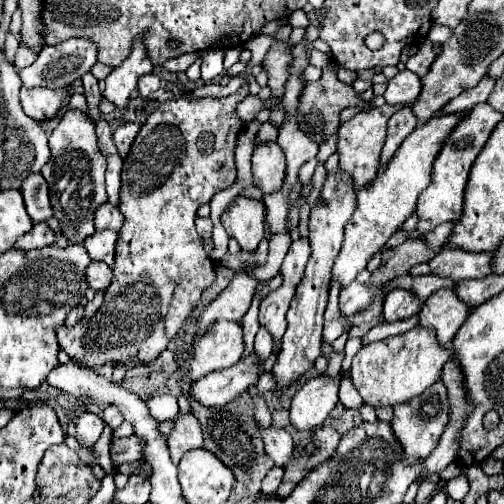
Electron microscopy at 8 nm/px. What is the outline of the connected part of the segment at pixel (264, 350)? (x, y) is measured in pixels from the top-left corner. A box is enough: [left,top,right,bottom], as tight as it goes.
[254,326,272,361]

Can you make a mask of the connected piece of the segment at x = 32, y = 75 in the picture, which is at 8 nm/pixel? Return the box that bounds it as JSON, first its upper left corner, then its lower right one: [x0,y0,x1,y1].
[18,38,96,88]

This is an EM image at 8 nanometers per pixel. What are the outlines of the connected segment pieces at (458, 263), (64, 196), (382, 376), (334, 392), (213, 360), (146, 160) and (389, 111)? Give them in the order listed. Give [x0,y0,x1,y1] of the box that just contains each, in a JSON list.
[[430,248,490,282],[42,110,108,242],[350,328,450,408],[290,376,338,432],[190,322,244,380],[58,86,248,370],[338,104,396,190]]

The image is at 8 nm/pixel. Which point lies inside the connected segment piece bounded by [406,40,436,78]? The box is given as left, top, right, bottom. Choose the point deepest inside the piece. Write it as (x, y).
(420, 63)

